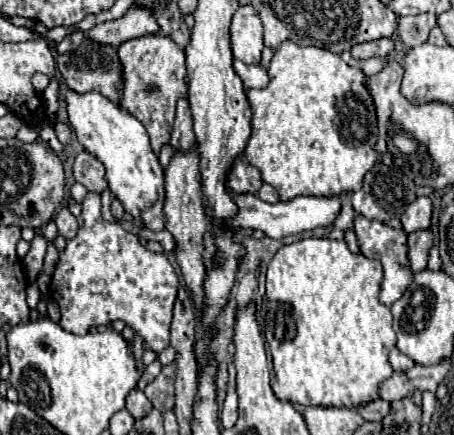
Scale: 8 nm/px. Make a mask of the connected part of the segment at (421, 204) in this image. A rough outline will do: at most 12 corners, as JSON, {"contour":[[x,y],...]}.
{"contour":[[418,196],[400,216],[404,230],[430,228],[432,200]]}

